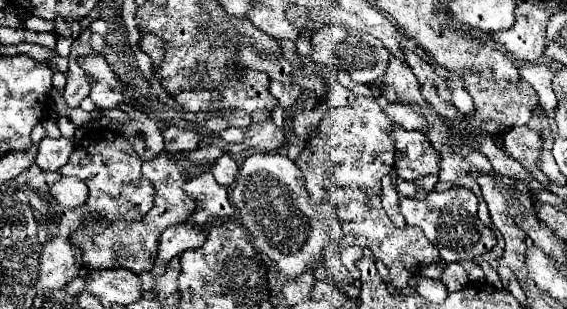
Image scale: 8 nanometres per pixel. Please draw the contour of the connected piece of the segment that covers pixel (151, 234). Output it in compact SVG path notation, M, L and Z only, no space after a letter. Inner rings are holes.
M163 151L159 153L155 159L145 163L147 167L157 167L155 173L163 173L163 175L155 175L155 203L151 207L151 211L141 219L141 221L133 221L133 225L105 225L99 221L91 221L85 229L73 233L71 241L75 245L81 245L83 249L83 261L87 261L87 269L105 269L105 267L125 267L125 269L133 269L135 273L143 273L143 271L151 271L157 251L159 251L159 235L167 229L173 227L175 223L185 223L193 209L195 209L195 201L181 189L181 185L185 183L185 171L193 169L191 163L187 159L169 159L169 155Z

